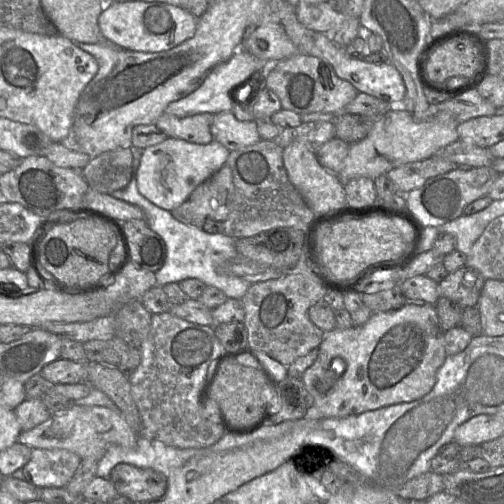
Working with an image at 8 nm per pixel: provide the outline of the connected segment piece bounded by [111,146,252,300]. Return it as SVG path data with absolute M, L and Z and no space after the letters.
M130 147L133 154L132 178L123 189L116 190L111 196L127 203L140 207L145 213L148 227L157 233L166 246L166 259L163 266L155 273L156 286L163 287L168 283L180 283L185 279L198 279L206 286L220 289L227 298L241 300L249 289L249 282L231 275L218 273L218 267L225 261L237 257L239 254L235 247L235 240L223 234L209 234L201 228L188 226L176 220L170 211L161 209L142 196L137 187L136 172L138 170L141 152L143 149Z

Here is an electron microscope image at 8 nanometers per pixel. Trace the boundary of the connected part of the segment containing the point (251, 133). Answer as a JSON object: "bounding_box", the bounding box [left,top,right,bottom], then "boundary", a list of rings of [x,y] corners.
{"bounding_box":[211,111,261,151],"boundary":[[[231,111],[221,112],[214,116],[211,133],[213,140],[235,151],[261,140],[257,125],[257,121],[239,121]]]}

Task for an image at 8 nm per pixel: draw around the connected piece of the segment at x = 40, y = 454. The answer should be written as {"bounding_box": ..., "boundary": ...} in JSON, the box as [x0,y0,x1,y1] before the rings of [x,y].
{"bounding_box":[13,449,80,488],"boundary":[[[32,449],[28,463],[13,475],[38,488],[66,487],[80,462],[80,456],[66,449]]]}

